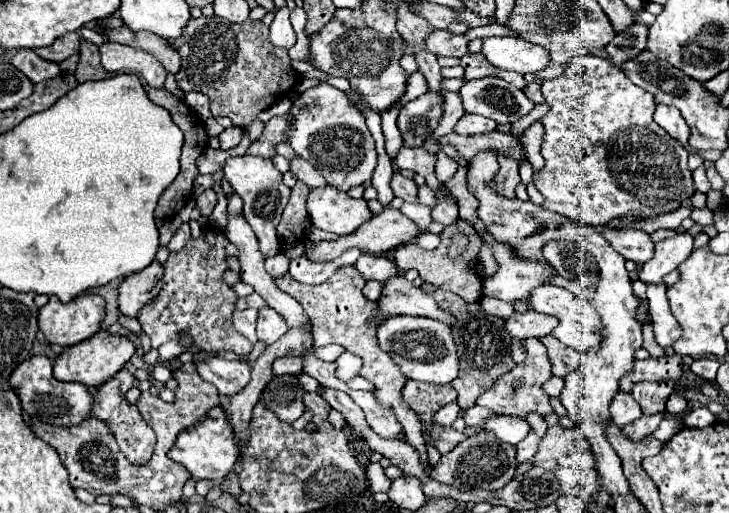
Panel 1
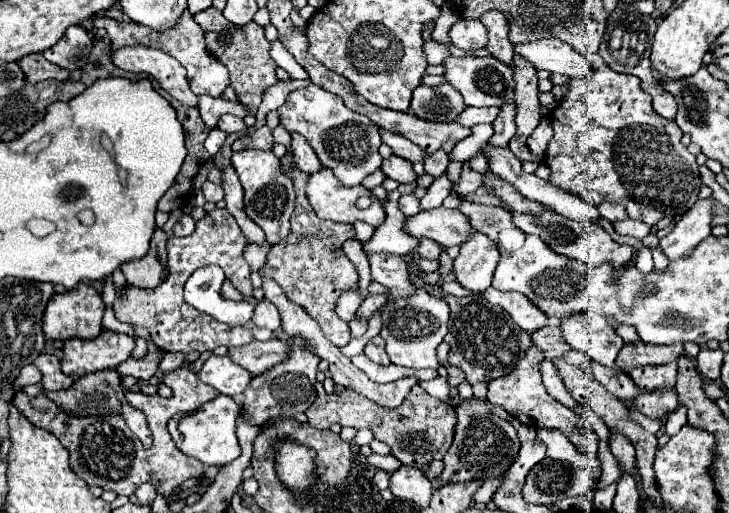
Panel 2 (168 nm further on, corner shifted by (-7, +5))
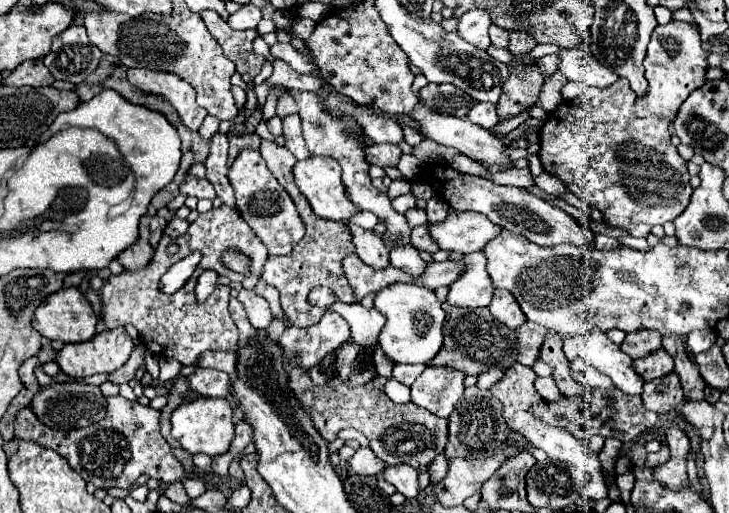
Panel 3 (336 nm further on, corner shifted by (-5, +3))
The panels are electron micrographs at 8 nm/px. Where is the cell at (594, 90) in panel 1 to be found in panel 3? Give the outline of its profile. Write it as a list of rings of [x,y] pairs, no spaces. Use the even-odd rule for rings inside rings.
[[[619,79],[613,83],[613,87],[587,87],[577,99],[563,101],[555,111],[547,115],[547,121],[541,127],[539,159],[547,173],[559,177],[571,193],[601,211],[603,221],[609,227],[625,229],[631,237],[647,237],[653,225],[673,221],[685,211],[693,189],[689,185],[685,159],[677,153],[677,147],[671,145],[669,125],[665,119],[657,119],[655,115],[637,119],[633,115],[635,99],[637,97],[631,91],[629,83]]]

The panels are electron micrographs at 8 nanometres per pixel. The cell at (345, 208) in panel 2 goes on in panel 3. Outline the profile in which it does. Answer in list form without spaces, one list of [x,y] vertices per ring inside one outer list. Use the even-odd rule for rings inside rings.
[[[309,155],[303,161],[297,161],[293,165],[293,175],[295,183],[301,189],[301,193],[309,199],[313,211],[321,215],[323,219],[333,219],[333,221],[347,221],[355,213],[359,213],[359,207],[353,207],[353,203],[345,195],[345,185],[341,181],[341,167],[335,159],[321,157],[321,155]]]

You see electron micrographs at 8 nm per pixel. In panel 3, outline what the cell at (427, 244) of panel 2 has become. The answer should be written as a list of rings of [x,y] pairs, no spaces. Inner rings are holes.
[[[419,225],[413,227],[413,247],[421,247],[425,251],[439,251],[439,245],[435,243],[435,239],[429,235],[429,225]]]

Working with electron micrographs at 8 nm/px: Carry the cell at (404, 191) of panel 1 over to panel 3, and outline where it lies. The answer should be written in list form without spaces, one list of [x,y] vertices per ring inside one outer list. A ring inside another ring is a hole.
[[[375,143],[375,145],[365,145],[365,159],[373,165],[385,167],[385,165],[397,165],[401,157],[401,149],[393,143]]]

